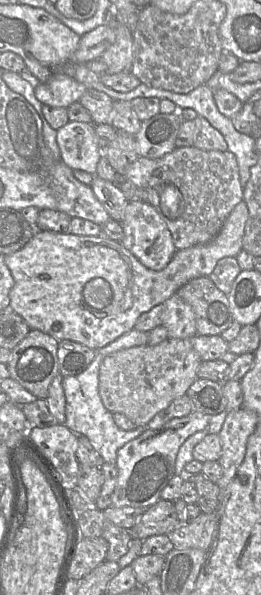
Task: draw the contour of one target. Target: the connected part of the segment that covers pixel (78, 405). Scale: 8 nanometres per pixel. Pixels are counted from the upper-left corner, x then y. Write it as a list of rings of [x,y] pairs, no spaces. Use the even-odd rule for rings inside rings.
[[[133,328],[110,344],[97,349],[95,358],[83,372],[76,376],[63,377],[62,386],[66,398],[65,425],[75,434],[87,437],[106,463],[116,464],[118,450],[145,432],[147,426],[139,426],[131,431],[125,431],[116,425],[113,413],[104,406],[99,395],[100,366],[106,356],[119,350],[146,345],[147,342],[148,332]]]

